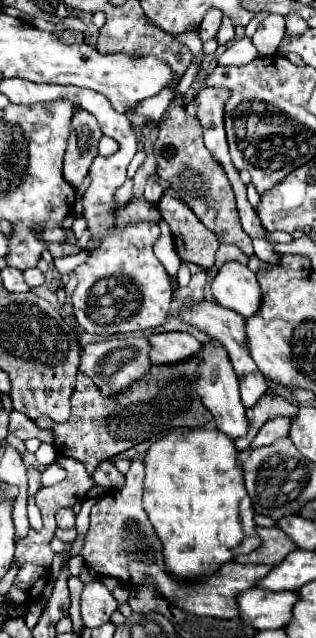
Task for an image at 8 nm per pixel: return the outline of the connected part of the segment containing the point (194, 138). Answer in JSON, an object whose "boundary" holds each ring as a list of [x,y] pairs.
{"boundary":[[[181,94],[173,100],[167,112],[169,118],[159,126],[159,138],[155,142],[159,178],[173,184],[175,196],[185,200],[185,204],[197,214],[197,218],[205,224],[205,228],[217,236],[221,244],[235,244],[247,256],[251,256],[253,254],[251,238],[241,228],[231,184],[227,180],[225,170],[219,166],[219,162],[209,154],[209,150],[203,144],[201,124],[185,114]]]}

